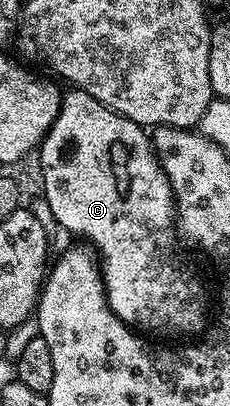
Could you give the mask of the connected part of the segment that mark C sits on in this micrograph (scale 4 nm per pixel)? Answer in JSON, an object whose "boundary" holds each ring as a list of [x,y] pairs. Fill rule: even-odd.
{"boundary":[[[70,88],[63,93],[58,115],[42,139],[37,158],[42,165],[41,193],[48,208],[52,208],[54,221],[92,247],[100,263],[102,283],[106,285],[106,299],[115,316],[131,330],[146,336],[167,334],[170,340],[190,340],[201,335],[208,326],[208,318],[206,322],[202,315],[202,290],[178,255],[180,235],[176,229],[174,193],[158,163],[151,135],[100,104],[88,92]]]}

